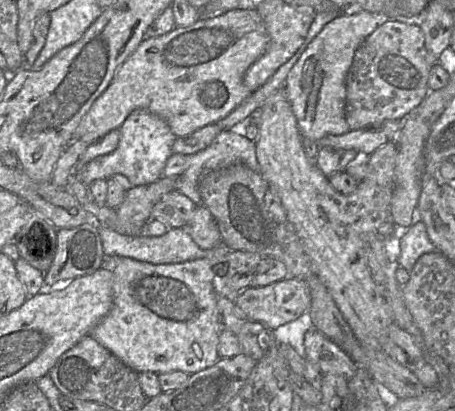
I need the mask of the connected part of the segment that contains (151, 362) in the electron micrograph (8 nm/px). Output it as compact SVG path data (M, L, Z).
M231 252L172 264L151 264L128 257L105 256L101 268L113 273L113 303L109 313L88 336L136 372L161 374L181 371L192 375L211 367L220 359L217 347L223 330L217 309L218 294L213 284L214 267L224 263Z

